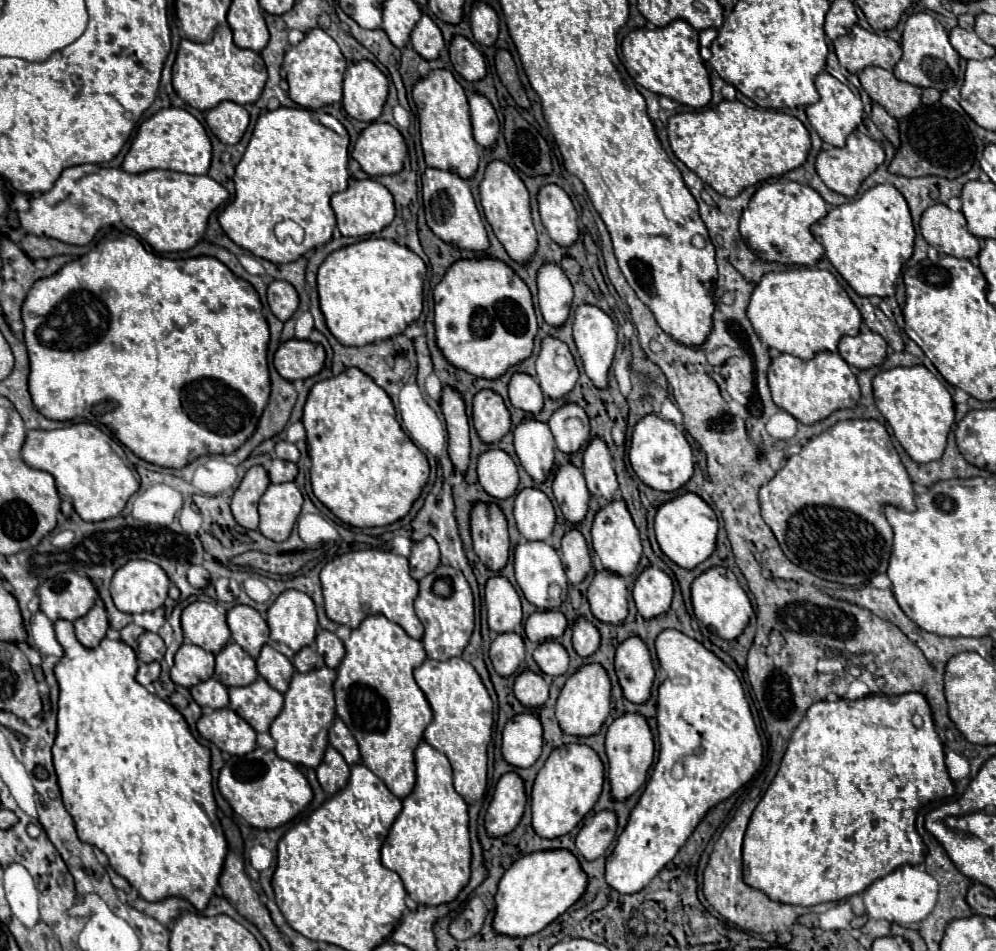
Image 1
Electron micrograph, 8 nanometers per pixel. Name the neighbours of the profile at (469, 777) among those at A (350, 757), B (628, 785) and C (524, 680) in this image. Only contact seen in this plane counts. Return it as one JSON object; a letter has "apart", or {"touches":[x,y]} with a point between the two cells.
{"A":"apart","B":"apart","C":"apart"}

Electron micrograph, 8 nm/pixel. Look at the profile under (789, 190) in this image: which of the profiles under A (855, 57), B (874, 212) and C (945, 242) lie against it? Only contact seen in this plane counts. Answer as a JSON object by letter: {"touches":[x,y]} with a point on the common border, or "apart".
{"A":"apart","B":{"touches":[814,236]},"C":"apart"}

